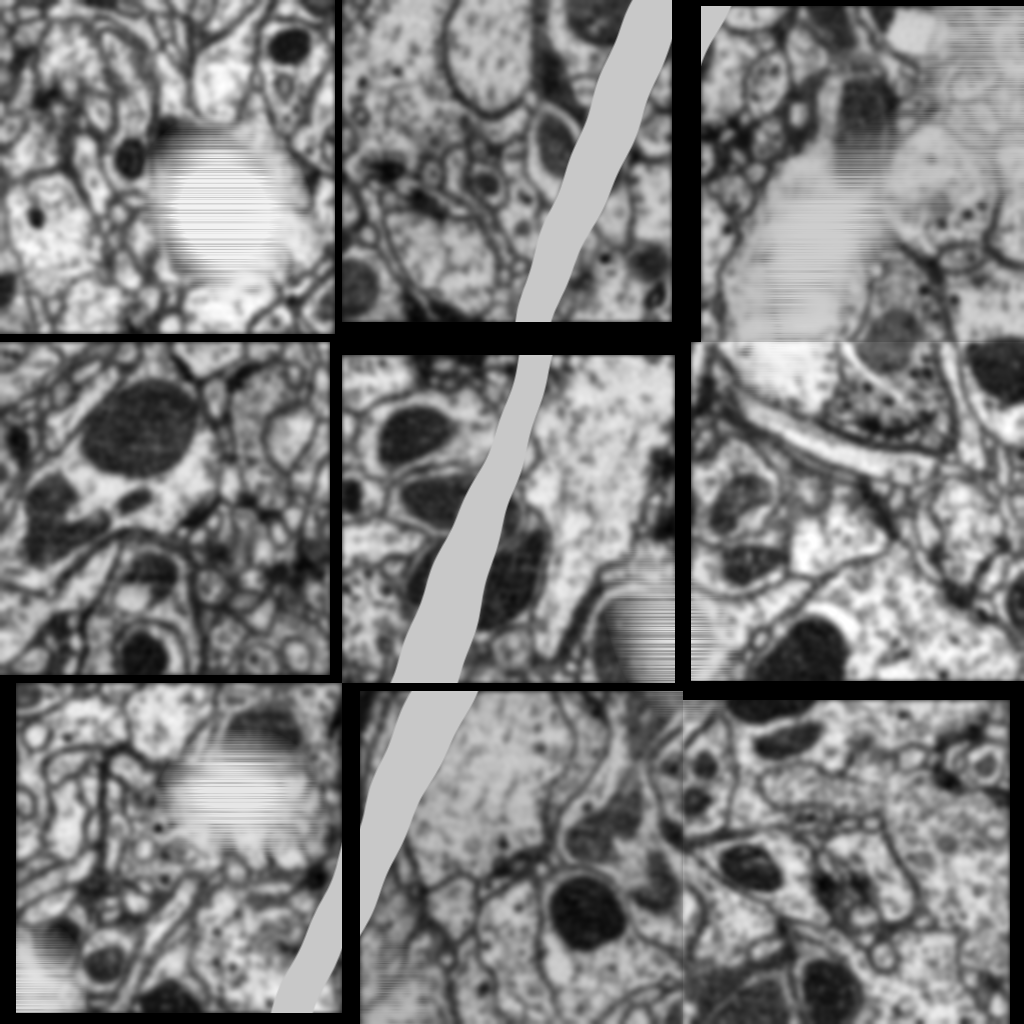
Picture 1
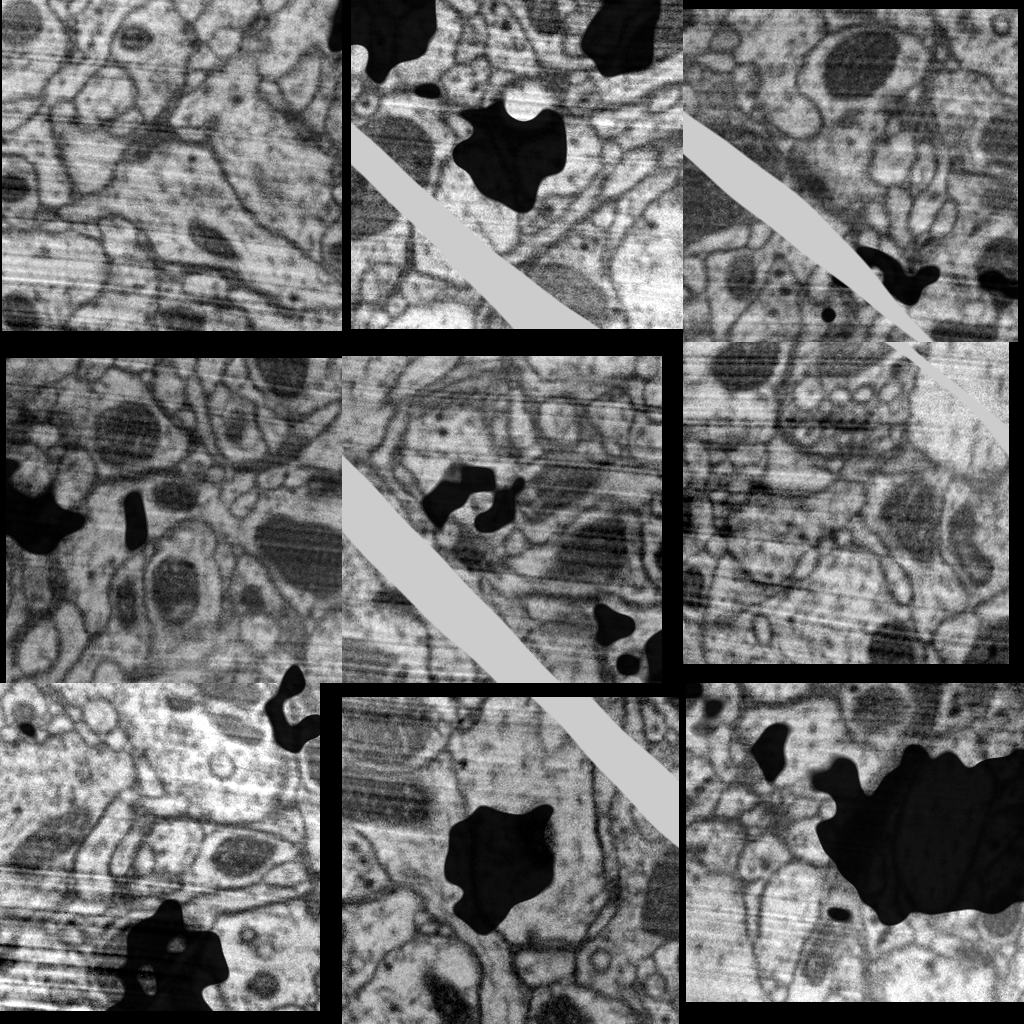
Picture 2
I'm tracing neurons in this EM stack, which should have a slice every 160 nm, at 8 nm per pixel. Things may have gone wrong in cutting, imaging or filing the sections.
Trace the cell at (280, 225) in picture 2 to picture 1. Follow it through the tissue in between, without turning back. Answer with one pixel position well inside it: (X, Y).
(57, 427)

